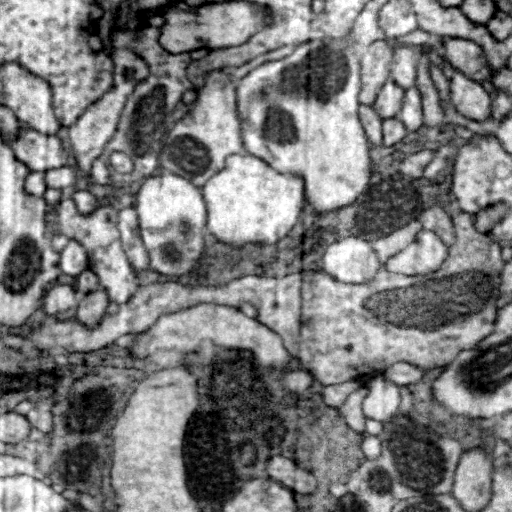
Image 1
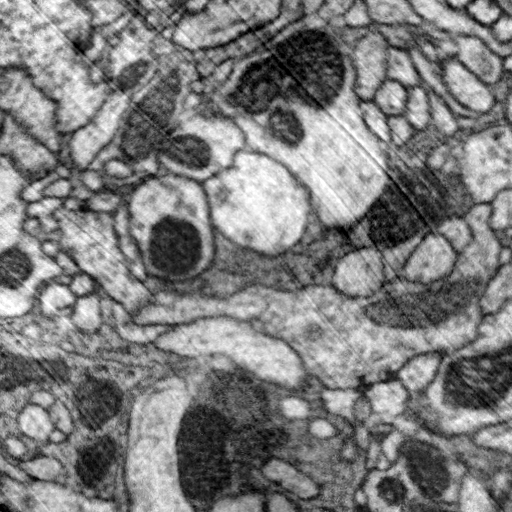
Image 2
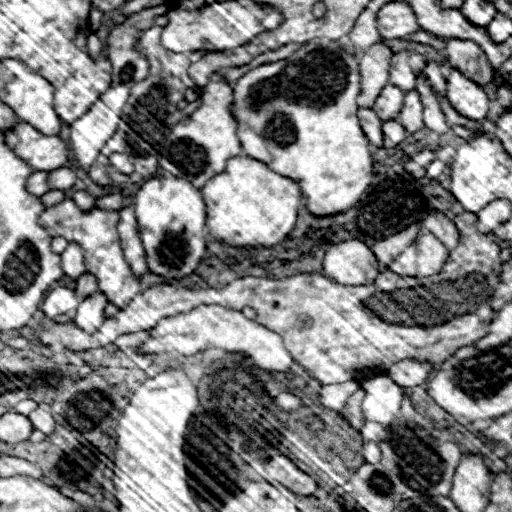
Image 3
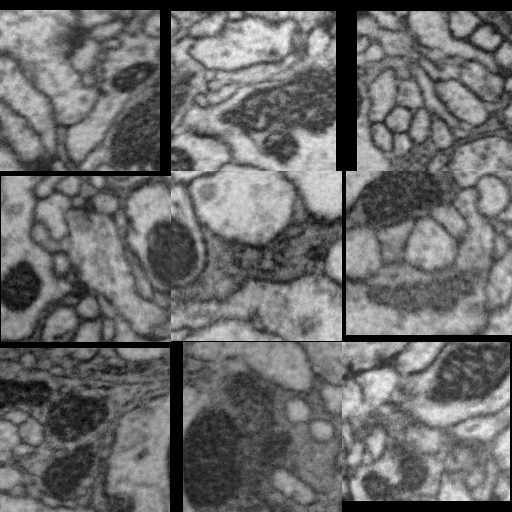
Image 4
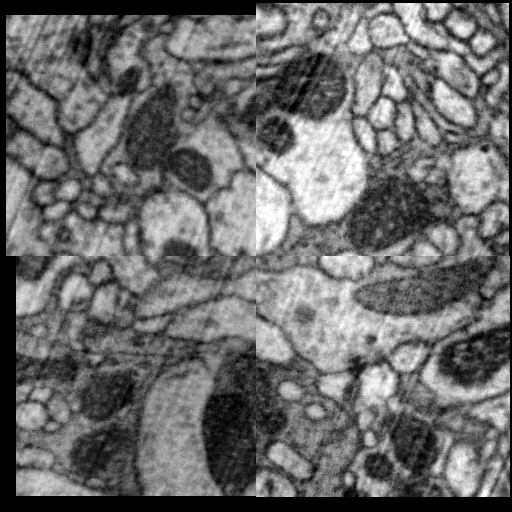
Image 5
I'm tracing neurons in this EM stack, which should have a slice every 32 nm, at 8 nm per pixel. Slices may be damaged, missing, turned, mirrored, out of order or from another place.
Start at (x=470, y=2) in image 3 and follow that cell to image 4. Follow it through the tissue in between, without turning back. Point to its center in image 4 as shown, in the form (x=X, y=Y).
(x=488, y=39)

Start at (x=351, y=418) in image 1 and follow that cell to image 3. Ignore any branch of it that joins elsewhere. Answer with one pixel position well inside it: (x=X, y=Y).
(x=354, y=407)

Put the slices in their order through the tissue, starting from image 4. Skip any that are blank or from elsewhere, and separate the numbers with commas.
4, 2, 5, 3, 1

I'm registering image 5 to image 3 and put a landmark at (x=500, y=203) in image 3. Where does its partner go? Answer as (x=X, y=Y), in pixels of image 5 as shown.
(x=499, y=208)

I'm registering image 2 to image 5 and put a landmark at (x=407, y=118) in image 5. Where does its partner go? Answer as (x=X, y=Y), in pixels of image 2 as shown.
(x=420, y=102)

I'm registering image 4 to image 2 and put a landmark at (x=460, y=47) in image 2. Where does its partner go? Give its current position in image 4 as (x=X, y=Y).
(x=463, y=70)

